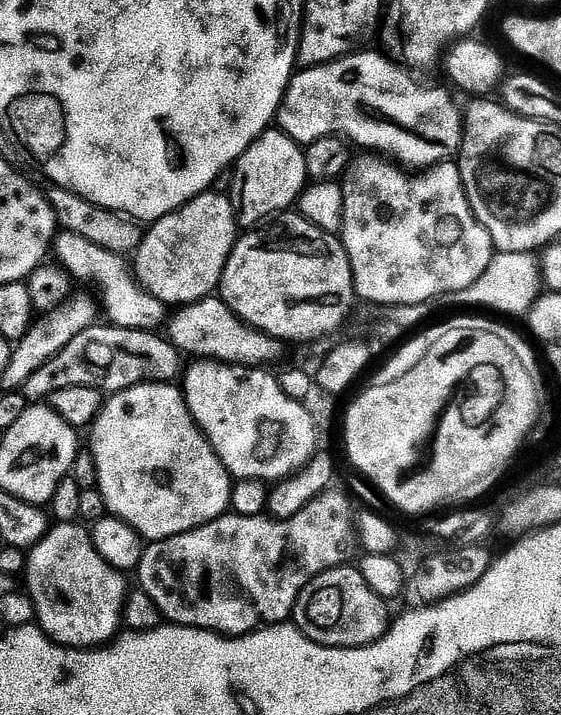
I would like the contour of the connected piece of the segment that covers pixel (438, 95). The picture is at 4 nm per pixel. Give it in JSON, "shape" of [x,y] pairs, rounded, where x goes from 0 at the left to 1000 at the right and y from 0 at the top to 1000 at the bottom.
{"shape":[[[649,71],[529,99],[499,145],[497,183],[537,204],[576,190],[622,190],[642,210],[683,215],[734,238],[804,225],[827,192],[824,157],[804,131],[791,123],[754,123],[681,74]]]}

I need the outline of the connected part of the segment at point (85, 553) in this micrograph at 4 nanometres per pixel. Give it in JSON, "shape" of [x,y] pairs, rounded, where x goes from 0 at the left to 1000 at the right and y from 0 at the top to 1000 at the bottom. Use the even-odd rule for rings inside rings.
{"shape":[[[135,730],[102,731],[64,759],[46,778],[46,807],[50,825],[64,843],[71,883],[102,901],[171,909],[191,902],[216,883],[221,811],[214,807],[219,804],[178,778],[166,751],[159,745],[155,750],[141,736]]]}

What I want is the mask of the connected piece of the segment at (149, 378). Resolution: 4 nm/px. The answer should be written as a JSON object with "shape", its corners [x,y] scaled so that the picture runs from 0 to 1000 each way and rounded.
{"shape":[[[200,456],[193,464],[178,464],[178,470],[164,470],[164,481],[132,481],[123,474],[121,498],[128,492],[157,492],[157,498],[171,498],[171,509],[185,515],[185,526],[200,526],[193,537],[200,537],[200,551],[223,548],[228,543],[237,543],[248,537],[296,537],[312,533],[323,524],[321,502],[324,494],[321,488],[308,484],[305,476],[271,462],[248,464],[242,459],[212,459]]]}

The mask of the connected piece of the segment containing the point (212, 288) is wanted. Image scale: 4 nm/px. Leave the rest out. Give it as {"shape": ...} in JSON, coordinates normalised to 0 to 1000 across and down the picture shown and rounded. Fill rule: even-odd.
{"shape":[[[373,266],[364,273],[344,277],[337,285],[324,287],[314,297],[276,309],[258,323],[257,336],[246,351],[239,354],[239,365],[242,364],[239,380],[246,387],[248,401],[264,414],[285,420],[294,428],[351,425],[357,420],[373,418],[390,404],[414,347],[424,334],[421,298],[422,292],[415,281],[412,285],[403,276],[390,274],[385,266]]]}

